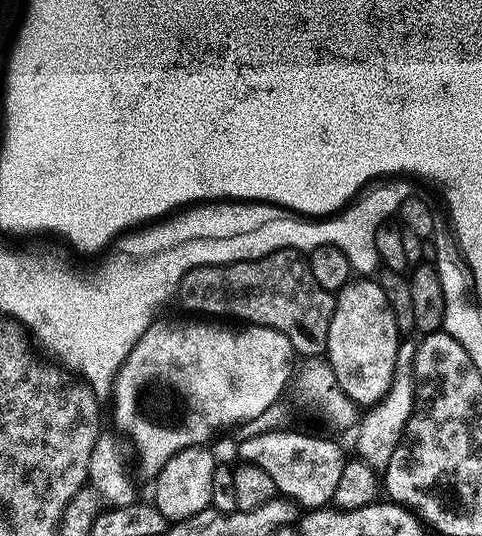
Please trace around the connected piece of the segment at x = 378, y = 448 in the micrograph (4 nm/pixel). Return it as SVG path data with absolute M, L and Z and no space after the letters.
M405 338L398 349L398 357L394 361L394 377L390 381L390 389L373 406L359 416L356 433L355 454L377 469L387 467L390 457L394 457L394 449L398 449L404 437L404 430L410 421L412 412L418 406L418 380L412 364L416 356L417 340Z

